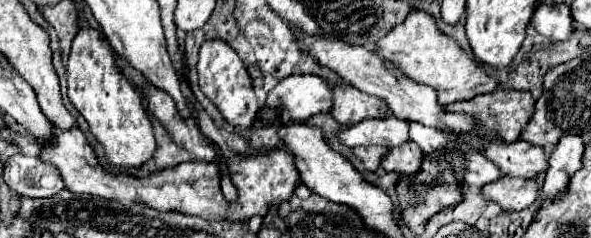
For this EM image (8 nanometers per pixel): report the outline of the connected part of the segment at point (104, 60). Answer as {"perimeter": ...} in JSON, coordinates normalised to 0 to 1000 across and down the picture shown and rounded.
{"perimeter":[[[142,113],[122,181],[115,256],[115,416],[146,500],[152,559],[173,609],[176,660],[193,710],[237,710],[261,660],[267,609],[240,416],[220,340],[193,282],[193,214],[176,189],[169,139],[152,113]]]}

